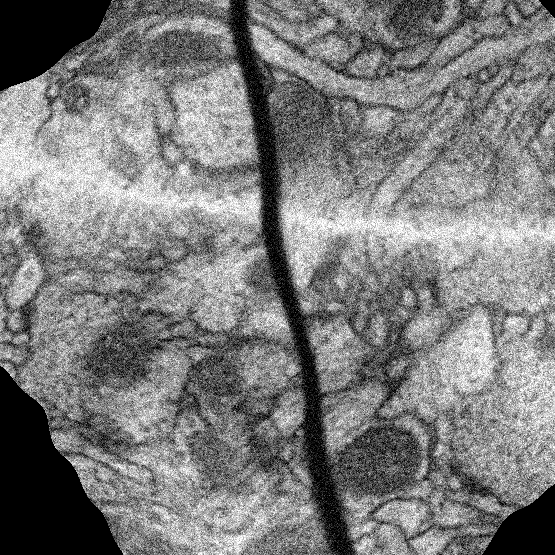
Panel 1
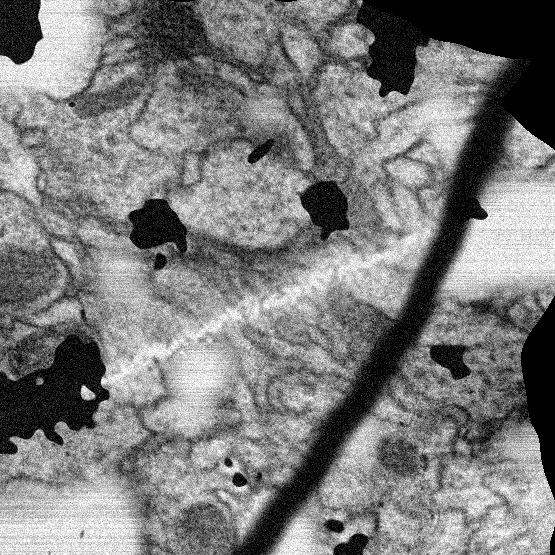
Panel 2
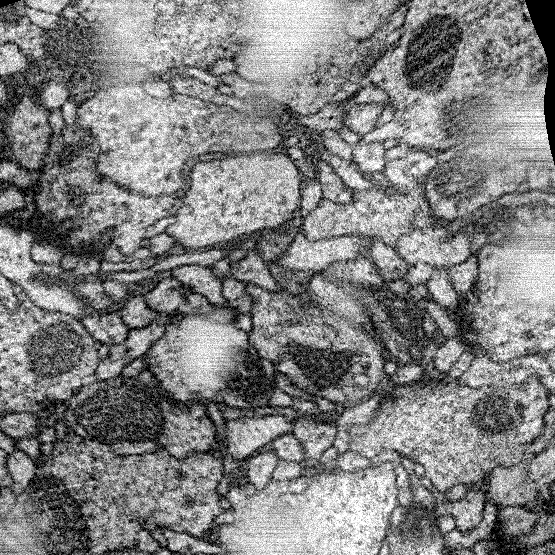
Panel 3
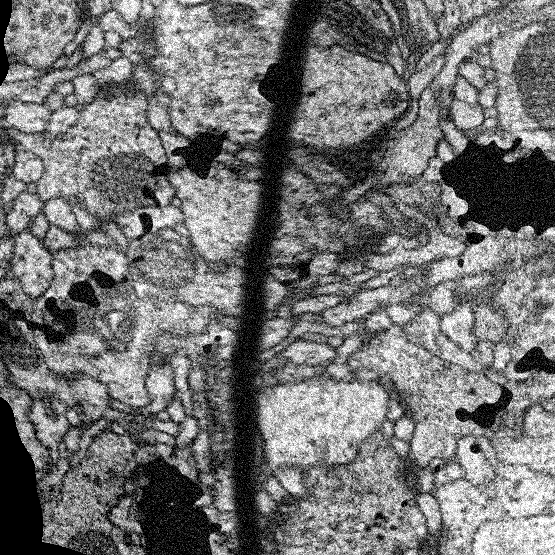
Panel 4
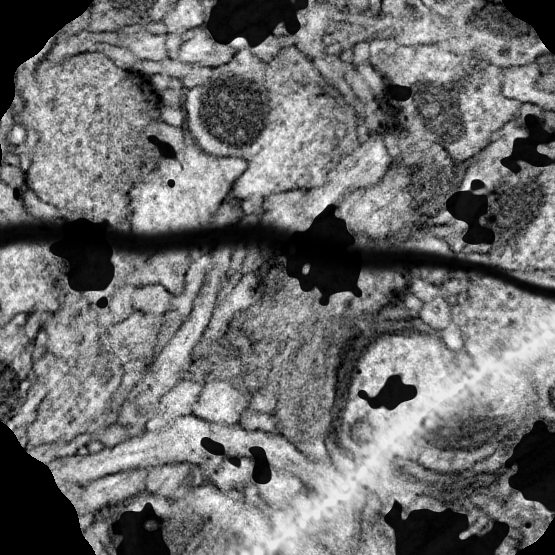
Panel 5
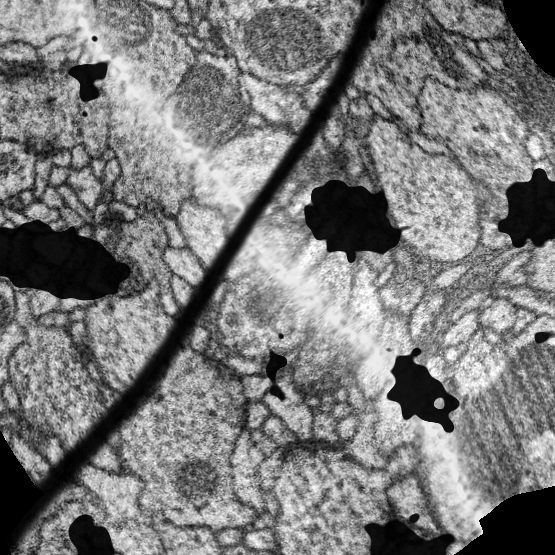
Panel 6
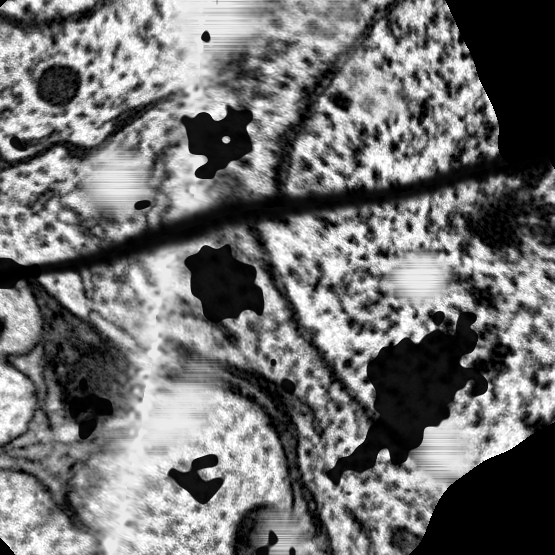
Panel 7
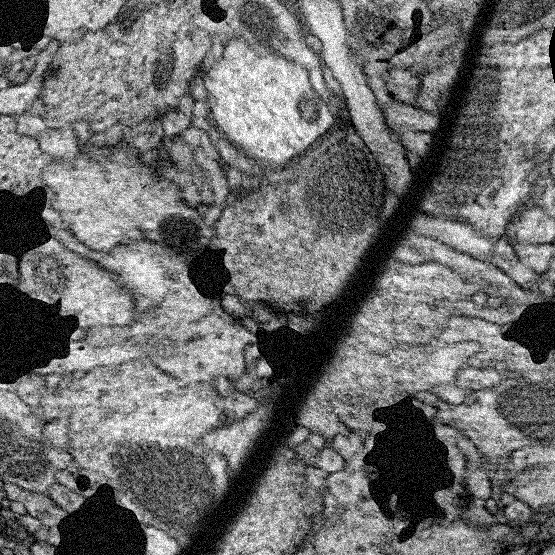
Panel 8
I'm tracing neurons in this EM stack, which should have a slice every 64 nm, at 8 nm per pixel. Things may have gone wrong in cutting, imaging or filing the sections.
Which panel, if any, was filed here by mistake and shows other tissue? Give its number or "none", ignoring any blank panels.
7

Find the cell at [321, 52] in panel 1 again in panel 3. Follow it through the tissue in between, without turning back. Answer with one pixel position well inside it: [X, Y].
[334, 144]

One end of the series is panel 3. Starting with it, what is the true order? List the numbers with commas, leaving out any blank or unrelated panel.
3, 6, 2, 4, 5, 1, 8

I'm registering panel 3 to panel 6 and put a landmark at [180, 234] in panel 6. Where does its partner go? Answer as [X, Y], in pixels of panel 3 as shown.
[237, 463]

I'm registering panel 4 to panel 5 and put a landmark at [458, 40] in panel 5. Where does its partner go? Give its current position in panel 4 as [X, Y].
[54, 354]

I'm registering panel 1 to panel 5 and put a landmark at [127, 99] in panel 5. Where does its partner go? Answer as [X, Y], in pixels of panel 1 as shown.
[488, 467]

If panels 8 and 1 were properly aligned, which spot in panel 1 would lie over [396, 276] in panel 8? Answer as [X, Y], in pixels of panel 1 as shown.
[439, 123]

